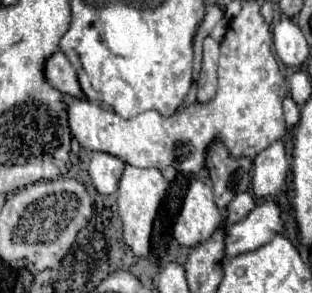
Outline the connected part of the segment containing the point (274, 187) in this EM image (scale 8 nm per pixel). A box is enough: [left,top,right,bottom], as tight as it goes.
[252,141,290,199]

